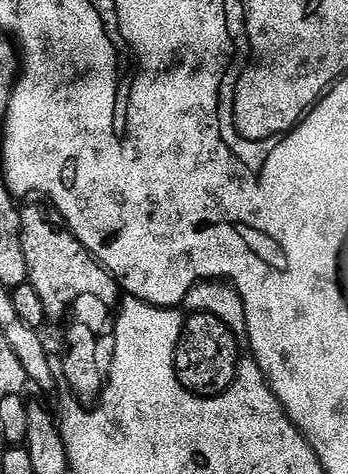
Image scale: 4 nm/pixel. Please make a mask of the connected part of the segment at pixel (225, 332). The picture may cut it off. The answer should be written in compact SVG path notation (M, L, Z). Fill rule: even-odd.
M194 312L186 319L179 338L175 354L177 377L194 396L221 396L235 382L237 365L243 359L241 352L243 348L237 343L235 334L219 318L214 314Z

